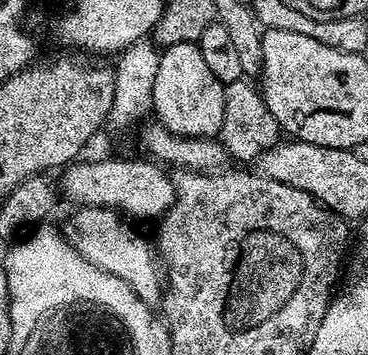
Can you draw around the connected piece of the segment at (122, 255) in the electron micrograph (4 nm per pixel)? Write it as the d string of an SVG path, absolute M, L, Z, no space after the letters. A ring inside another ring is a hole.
M80 206L75 211L70 236L83 260L88 260L103 272L109 272L119 283L121 280L122 283L129 284L145 300L141 300L145 305L152 306L155 300L157 303L162 296L162 264L149 237L147 240L146 237L139 236L117 209Z

